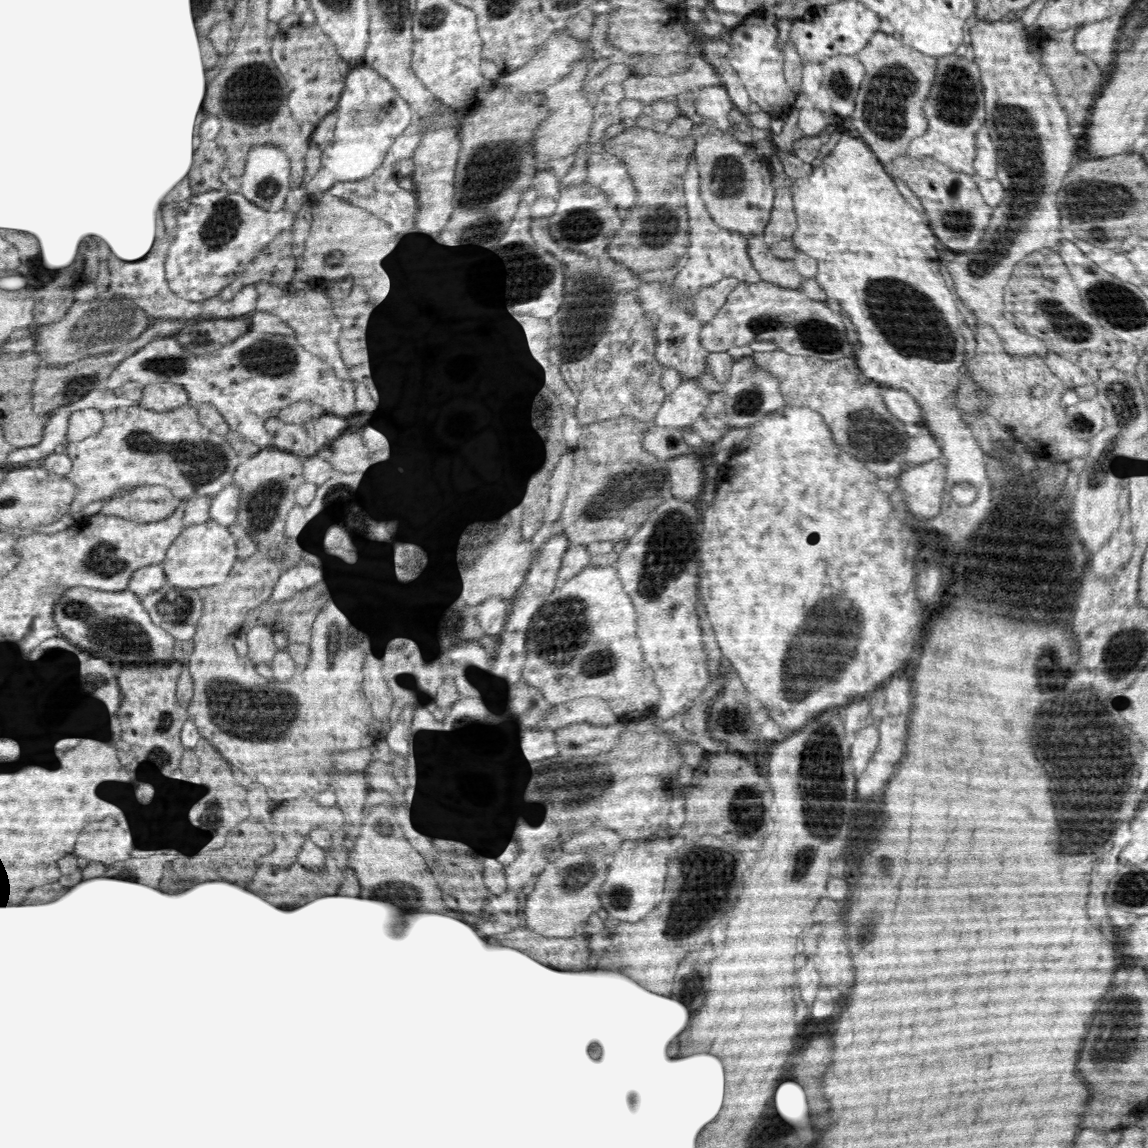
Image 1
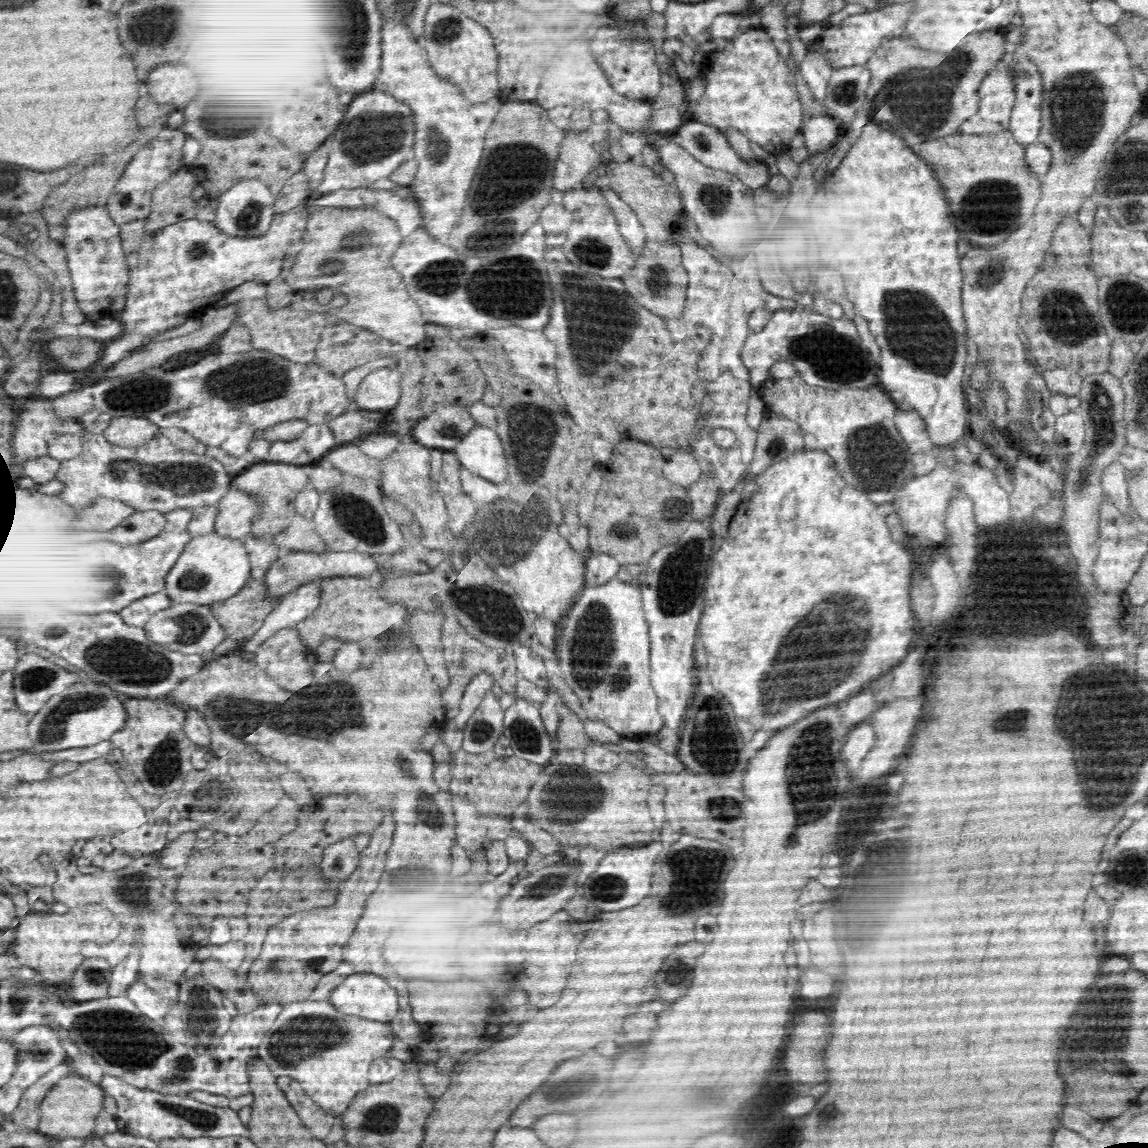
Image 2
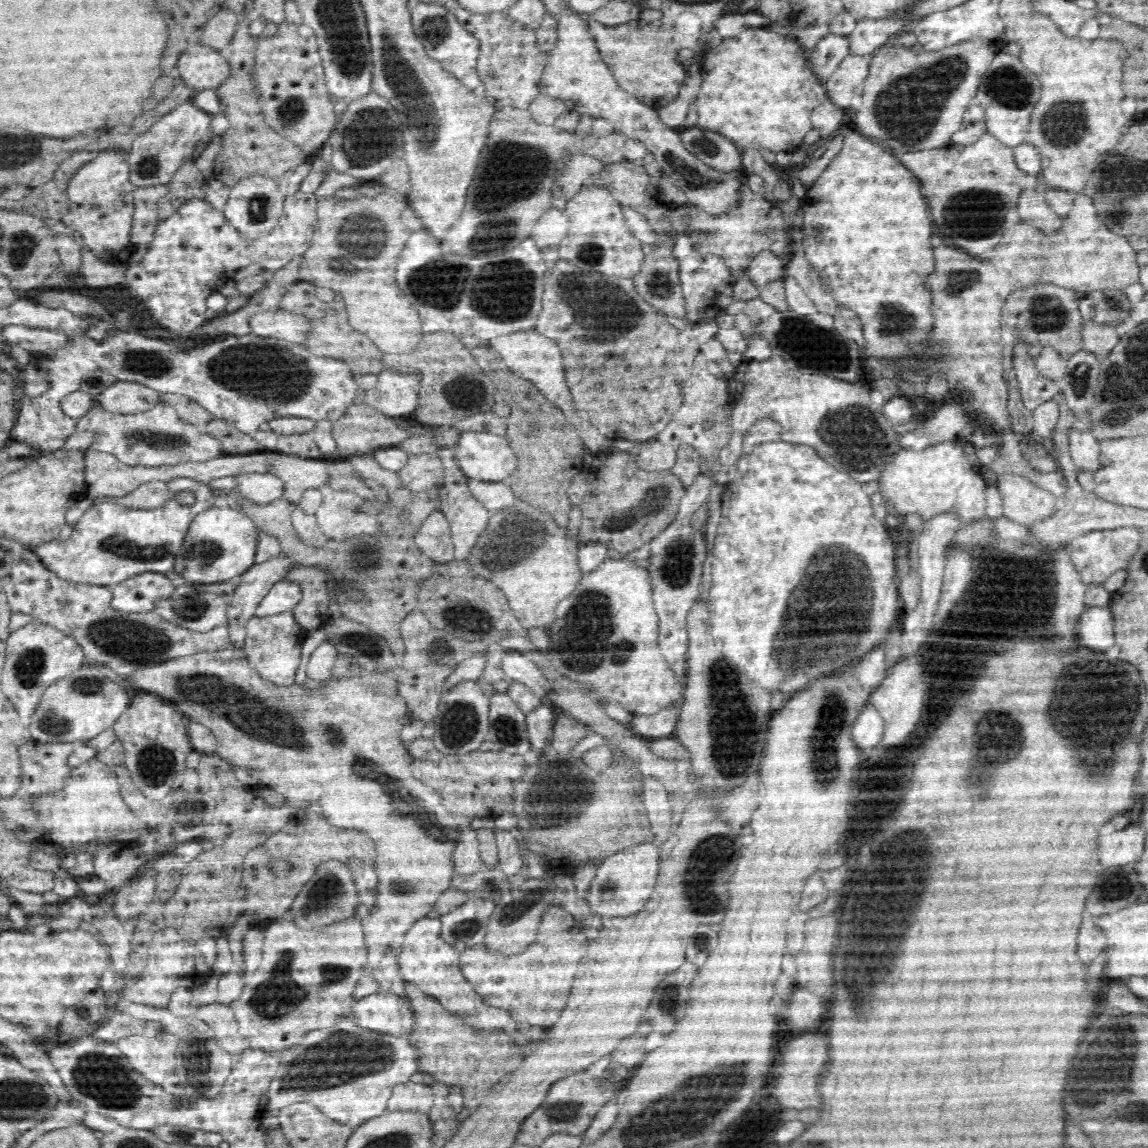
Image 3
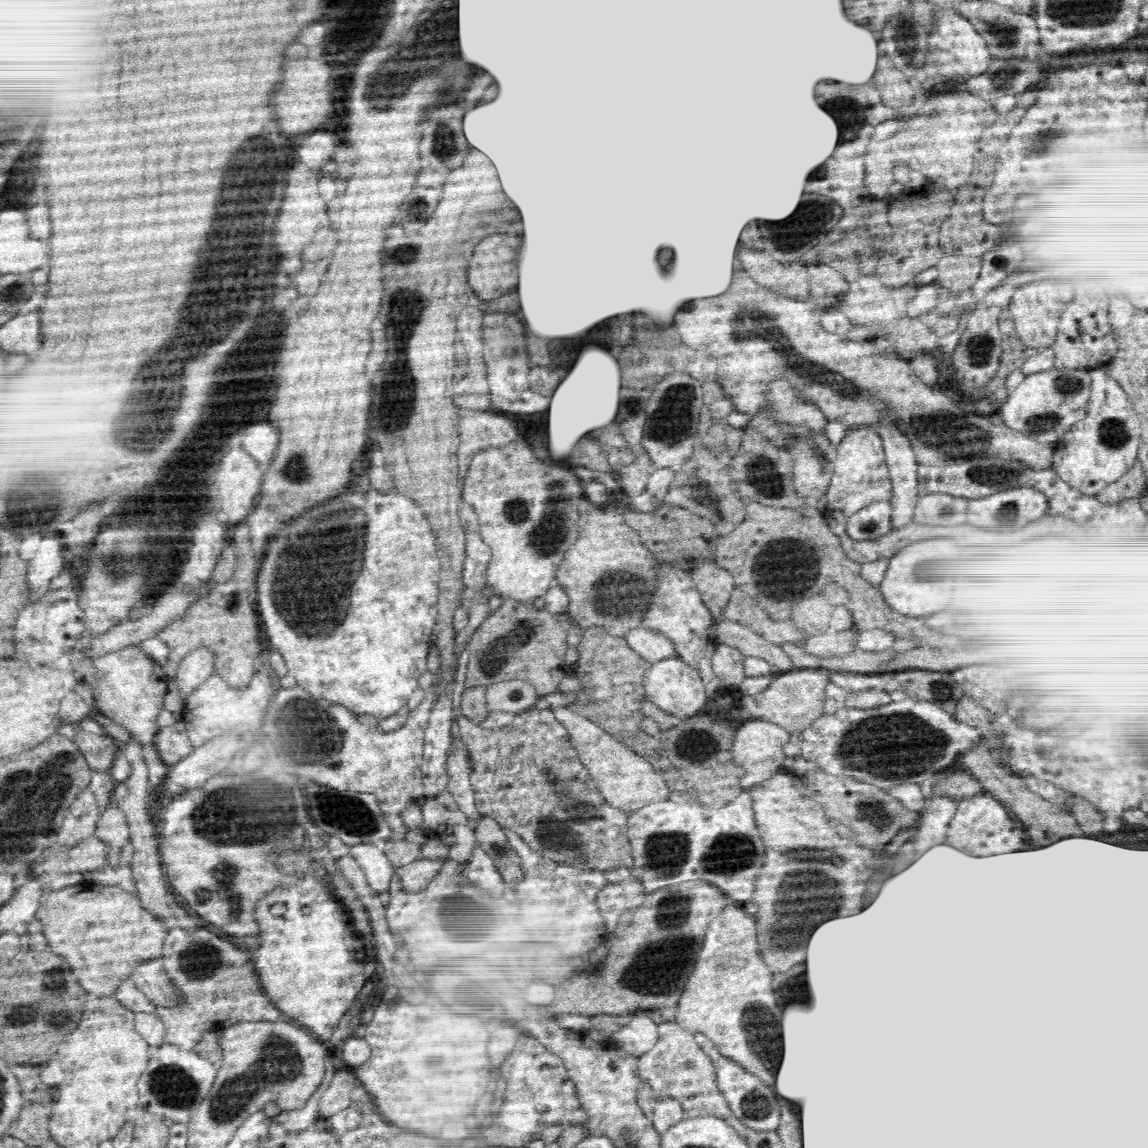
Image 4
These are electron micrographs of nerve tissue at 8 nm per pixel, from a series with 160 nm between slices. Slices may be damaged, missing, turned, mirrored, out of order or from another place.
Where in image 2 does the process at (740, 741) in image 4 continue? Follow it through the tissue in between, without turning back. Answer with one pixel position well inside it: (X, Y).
(380, 390)

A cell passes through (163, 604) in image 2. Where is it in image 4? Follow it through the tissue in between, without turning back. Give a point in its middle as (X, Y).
(1006, 510)

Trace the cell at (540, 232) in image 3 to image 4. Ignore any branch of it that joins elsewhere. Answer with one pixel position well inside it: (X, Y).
(613, 899)

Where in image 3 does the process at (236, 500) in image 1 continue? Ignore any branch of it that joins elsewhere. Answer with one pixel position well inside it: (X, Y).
(258, 488)

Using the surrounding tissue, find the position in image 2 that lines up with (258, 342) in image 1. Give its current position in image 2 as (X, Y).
(235, 358)

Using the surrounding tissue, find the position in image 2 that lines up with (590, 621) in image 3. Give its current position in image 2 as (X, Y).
(598, 637)

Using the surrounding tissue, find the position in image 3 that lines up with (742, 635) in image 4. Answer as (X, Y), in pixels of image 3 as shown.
(411, 501)

